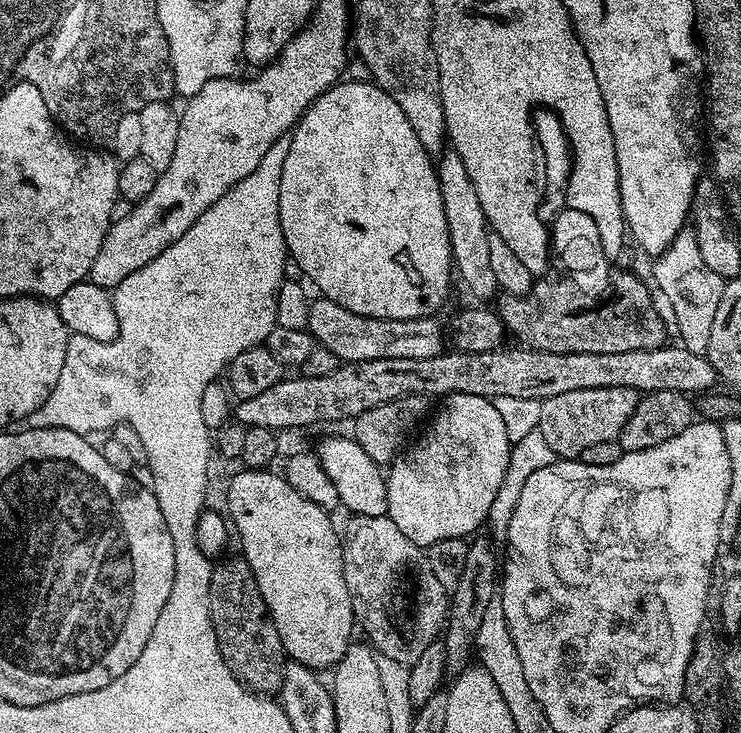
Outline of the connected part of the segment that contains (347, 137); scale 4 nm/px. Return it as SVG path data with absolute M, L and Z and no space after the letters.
M348 78L327 88L304 111L290 135L292 137L290 150L286 150L286 162L282 162L282 186L278 194L278 210L288 255L301 267L307 283L313 289L316 287L320 291L317 293L323 299L338 302L338 306L346 306L346 310L354 310L354 314L362 314L366 318L417 320L423 316L435 317L436 311L443 306L444 299L448 296L452 276L454 280L454 263L448 223L446 222L446 210L442 206L440 182L433 157L422 150L422 142L418 142L418 134L414 134L414 126L410 126L410 118L406 118L406 114L402 114L398 102L394 102L394 98L390 98L390 94L382 91L375 82Z

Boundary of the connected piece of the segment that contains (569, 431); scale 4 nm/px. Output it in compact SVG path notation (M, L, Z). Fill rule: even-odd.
M598 386L597 389L569 390L564 394L554 394L542 403L542 418L538 431L542 434L542 438L546 438L550 450L554 450L558 458L578 458L582 450L595 446L597 442L619 441L621 430L634 414L641 399L640 392L626 386Z

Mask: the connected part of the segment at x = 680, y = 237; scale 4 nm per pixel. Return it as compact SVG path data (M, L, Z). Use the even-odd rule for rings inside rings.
M685 226L683 230L674 238L668 249L660 256L655 257L652 268L652 276L656 279L658 287L664 291L666 299L672 303L672 316L676 319L676 332L680 335L679 343L688 351L694 354L705 355L710 346L711 331L714 327L714 313L718 311L718 302L722 302L725 281L710 266L706 266L705 259L702 258L702 250L698 250L698 234L695 227Z

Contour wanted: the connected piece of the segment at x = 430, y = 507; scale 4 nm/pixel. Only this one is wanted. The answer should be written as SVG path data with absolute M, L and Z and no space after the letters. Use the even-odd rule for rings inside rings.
M454 392L443 404L444 409L436 417L431 417L433 420L428 433L401 452L386 472L388 517L394 526L398 526L398 530L402 530L402 534L406 534L406 538L410 538L410 542L421 546L429 546L444 539L471 537L471 532L480 523L483 525L487 521L490 506L494 506L494 498L498 498L498 486L502 486L502 478L512 453L513 444L506 438L506 425L502 423L491 399L478 394Z

